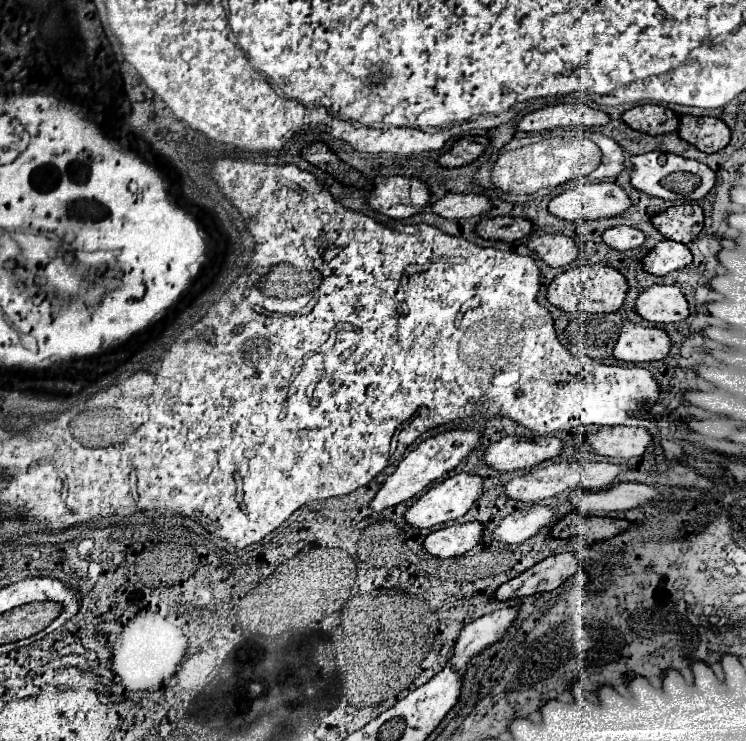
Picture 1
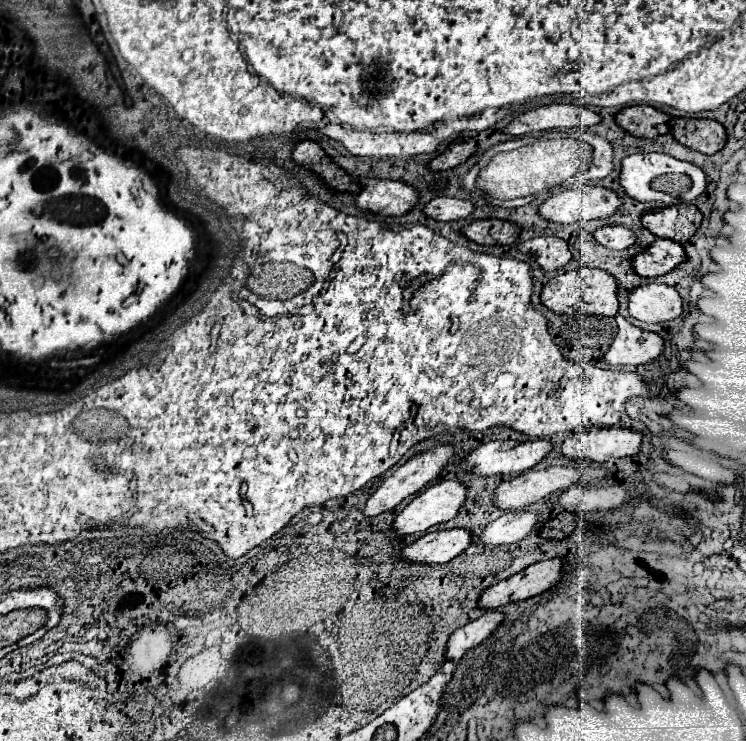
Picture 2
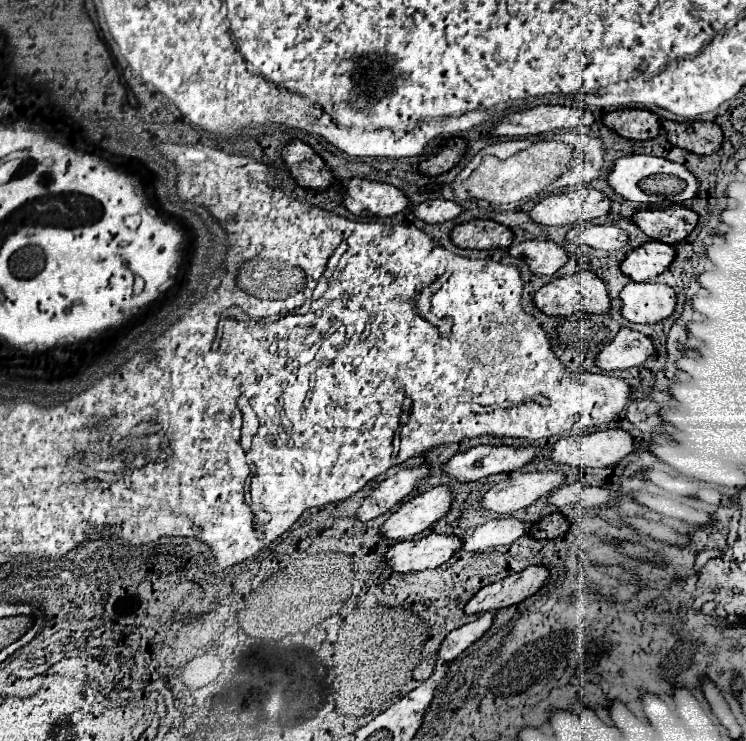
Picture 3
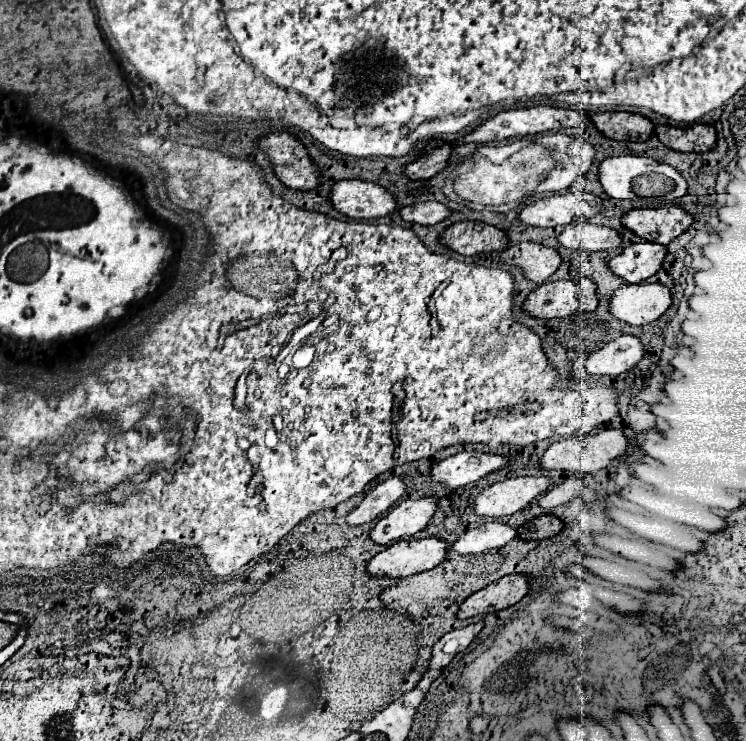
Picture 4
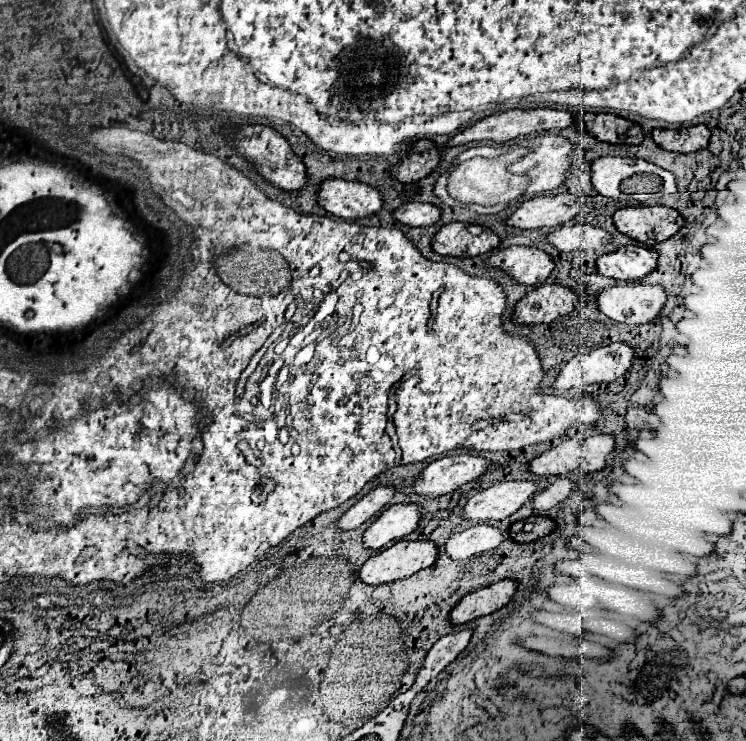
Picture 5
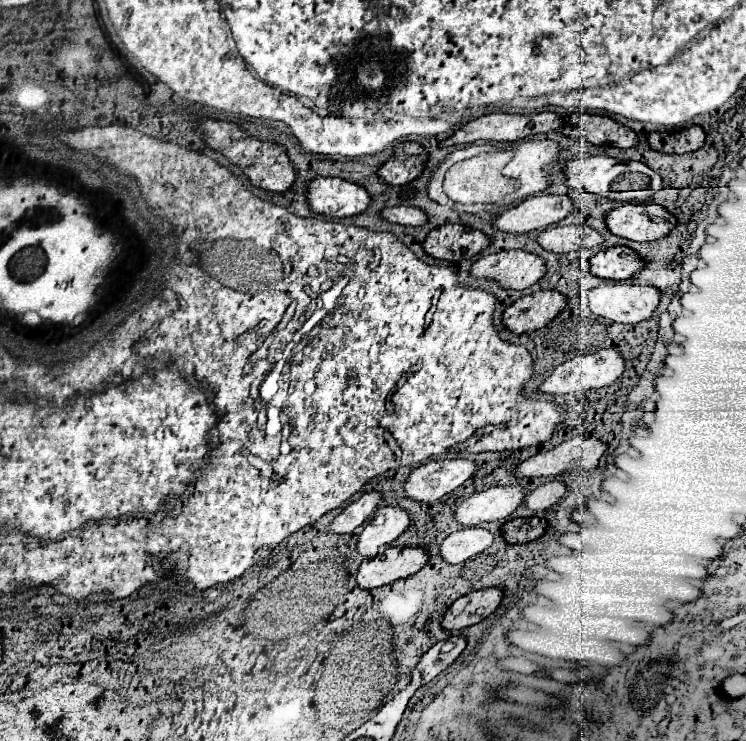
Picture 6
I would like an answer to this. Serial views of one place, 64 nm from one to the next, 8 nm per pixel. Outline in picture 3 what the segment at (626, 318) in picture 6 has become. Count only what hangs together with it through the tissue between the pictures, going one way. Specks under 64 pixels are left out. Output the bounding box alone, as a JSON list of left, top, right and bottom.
[620,282,676,324]

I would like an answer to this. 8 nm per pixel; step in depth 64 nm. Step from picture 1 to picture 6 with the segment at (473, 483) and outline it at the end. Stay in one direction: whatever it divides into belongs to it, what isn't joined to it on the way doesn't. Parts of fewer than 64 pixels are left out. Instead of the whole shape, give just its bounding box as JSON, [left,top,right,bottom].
[358,506,410,558]

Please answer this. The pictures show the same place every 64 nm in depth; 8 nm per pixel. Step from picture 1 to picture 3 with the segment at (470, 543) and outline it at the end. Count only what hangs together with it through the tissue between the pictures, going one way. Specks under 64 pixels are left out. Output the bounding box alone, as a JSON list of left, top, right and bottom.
[386,532,464,574]

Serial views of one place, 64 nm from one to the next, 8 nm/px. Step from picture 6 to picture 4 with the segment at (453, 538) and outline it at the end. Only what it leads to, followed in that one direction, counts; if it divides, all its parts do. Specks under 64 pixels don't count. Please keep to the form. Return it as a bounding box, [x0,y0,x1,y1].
[452,520,518,554]

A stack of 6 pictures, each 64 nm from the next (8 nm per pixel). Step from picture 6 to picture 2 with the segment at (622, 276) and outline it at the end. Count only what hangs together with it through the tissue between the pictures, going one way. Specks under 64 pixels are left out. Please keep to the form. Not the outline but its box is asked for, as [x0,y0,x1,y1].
[634,240,686,276]

